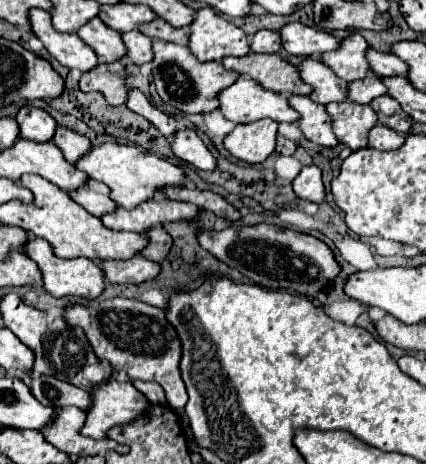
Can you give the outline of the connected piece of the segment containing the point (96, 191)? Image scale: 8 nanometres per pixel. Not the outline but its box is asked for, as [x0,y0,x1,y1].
[70,181,116,219]

